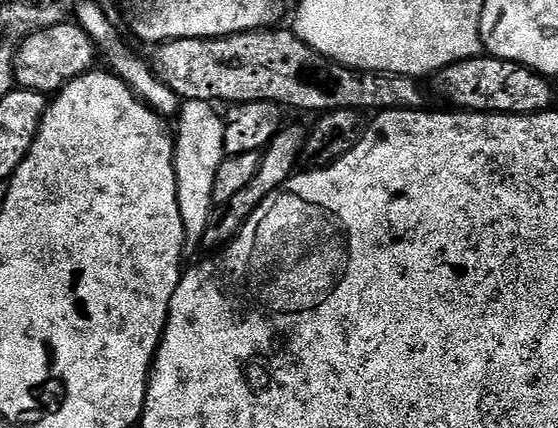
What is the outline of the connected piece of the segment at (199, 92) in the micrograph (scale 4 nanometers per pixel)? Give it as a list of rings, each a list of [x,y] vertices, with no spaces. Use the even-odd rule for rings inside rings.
[[[260,30],[257,32],[238,32],[232,36],[216,36],[210,40],[166,40],[165,43],[158,45],[154,49],[155,60],[153,59],[153,71],[158,79],[163,81],[165,86],[169,86],[169,90],[173,90],[179,95],[180,101],[185,100],[209,100],[212,102],[220,102],[224,100],[224,105],[244,104],[245,102],[261,102],[268,100],[274,104],[282,106],[284,109],[296,108],[299,112],[315,112],[314,114],[322,114],[325,112],[336,112],[338,108],[353,108],[356,110],[368,110],[372,108],[372,113],[381,112],[397,112],[400,110],[419,110],[424,107],[423,104],[423,88],[418,79],[414,76],[402,76],[401,74],[393,74],[392,72],[362,72],[359,68],[346,68],[344,64],[339,64],[336,60],[323,56],[317,50],[313,50],[313,46],[306,44],[302,38],[293,30],[287,32],[275,32],[279,30]]]

